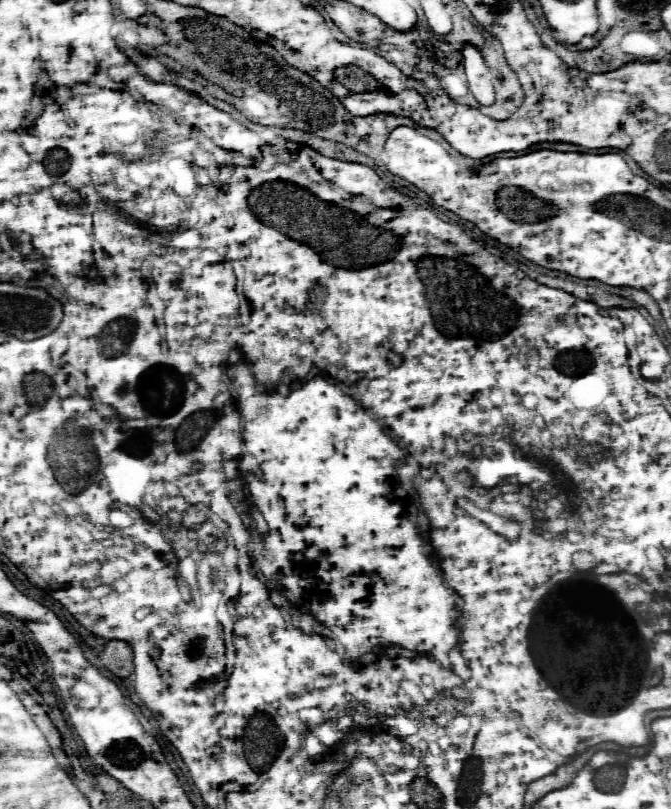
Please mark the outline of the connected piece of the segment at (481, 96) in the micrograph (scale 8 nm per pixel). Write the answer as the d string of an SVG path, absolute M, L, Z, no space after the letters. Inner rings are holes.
M465 44L463 46L463 64L465 64L465 74L469 80L469 90L473 92L473 96L479 100L479 104L489 106L495 102L495 92L493 92L493 84L489 80L489 68L483 62L481 52L471 46Z

